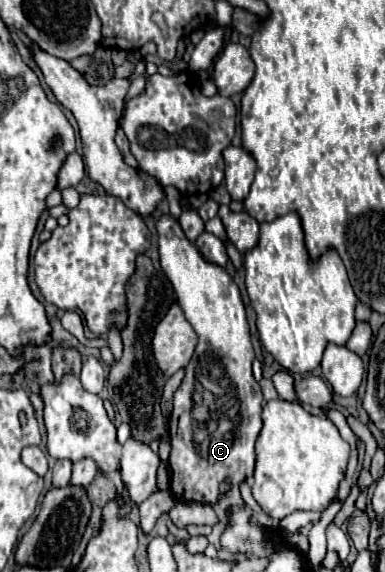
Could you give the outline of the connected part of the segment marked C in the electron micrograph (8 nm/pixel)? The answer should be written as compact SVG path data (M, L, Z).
M171 215L157 221L157 233L161 269L173 283L177 301L199 335L197 349L185 367L185 379L173 397L173 413L169 417L171 491L181 501L215 505L227 495L219 491L223 481L235 487L255 471L255 441L263 427L263 393L251 373L255 355L249 325L235 281L225 269L201 257Z

